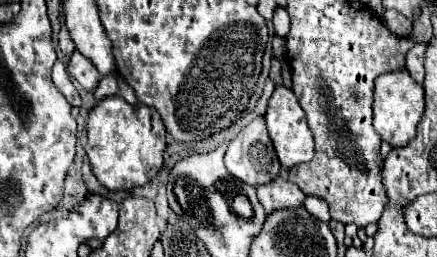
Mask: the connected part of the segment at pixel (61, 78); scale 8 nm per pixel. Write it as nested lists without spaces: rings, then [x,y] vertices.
[[[58,60],[58,62],[54,64],[54,68],[52,68],[52,80],[54,80],[56,88],[66,96],[66,100],[68,100],[72,106],[80,106],[80,96],[78,96],[74,84],[70,82],[70,78],[68,78],[68,74],[66,74],[66,66],[64,66],[60,60]]]

